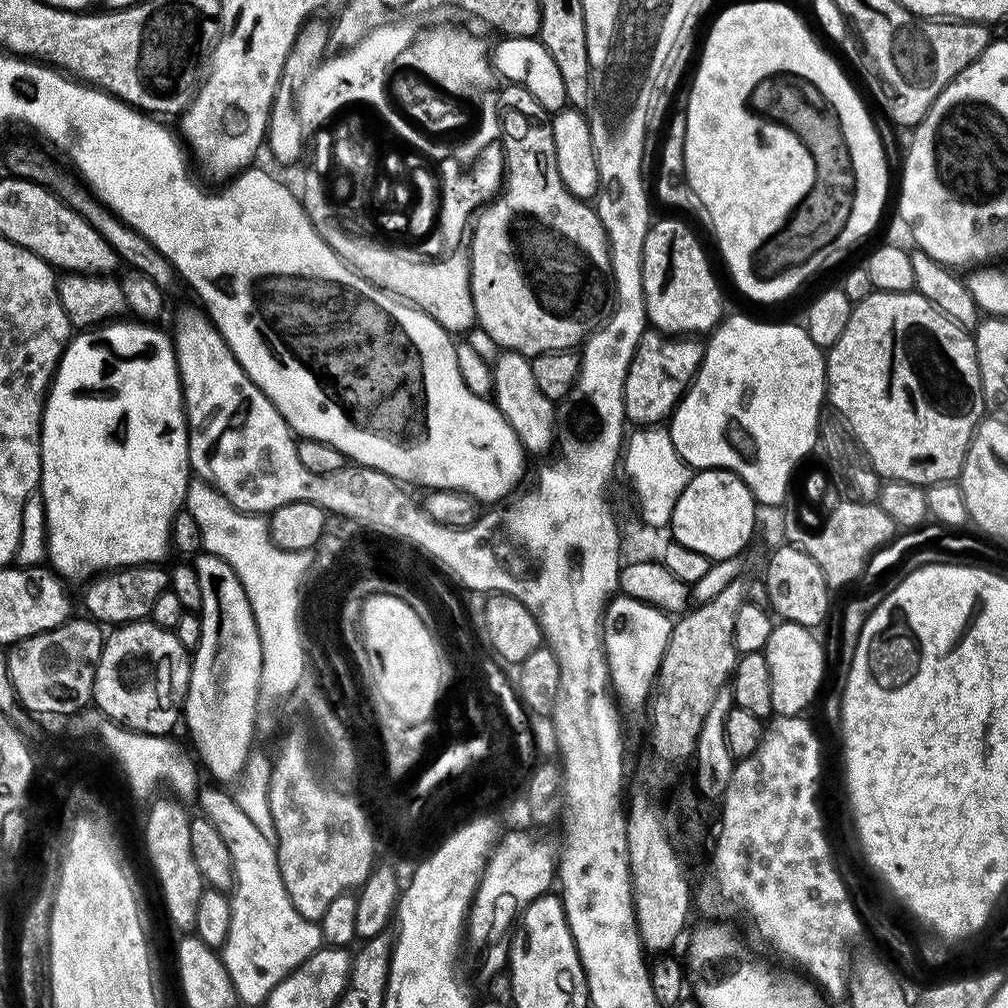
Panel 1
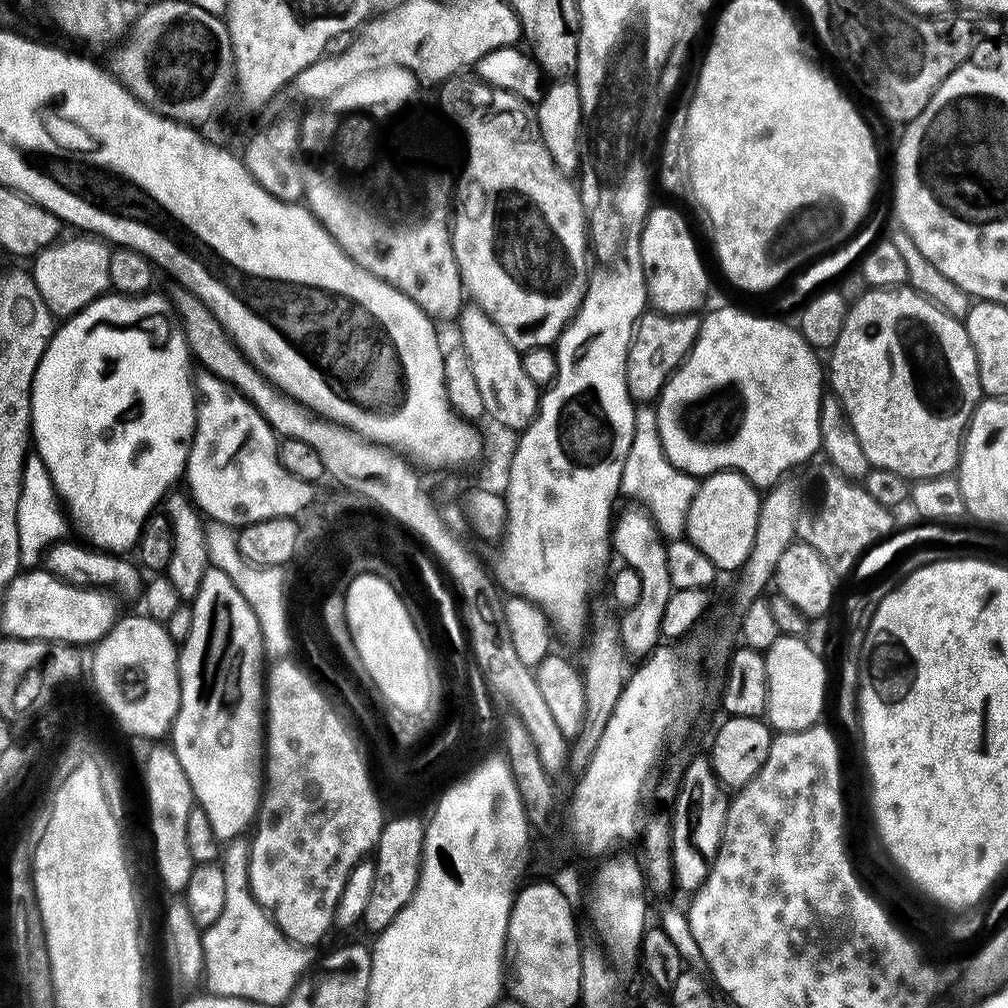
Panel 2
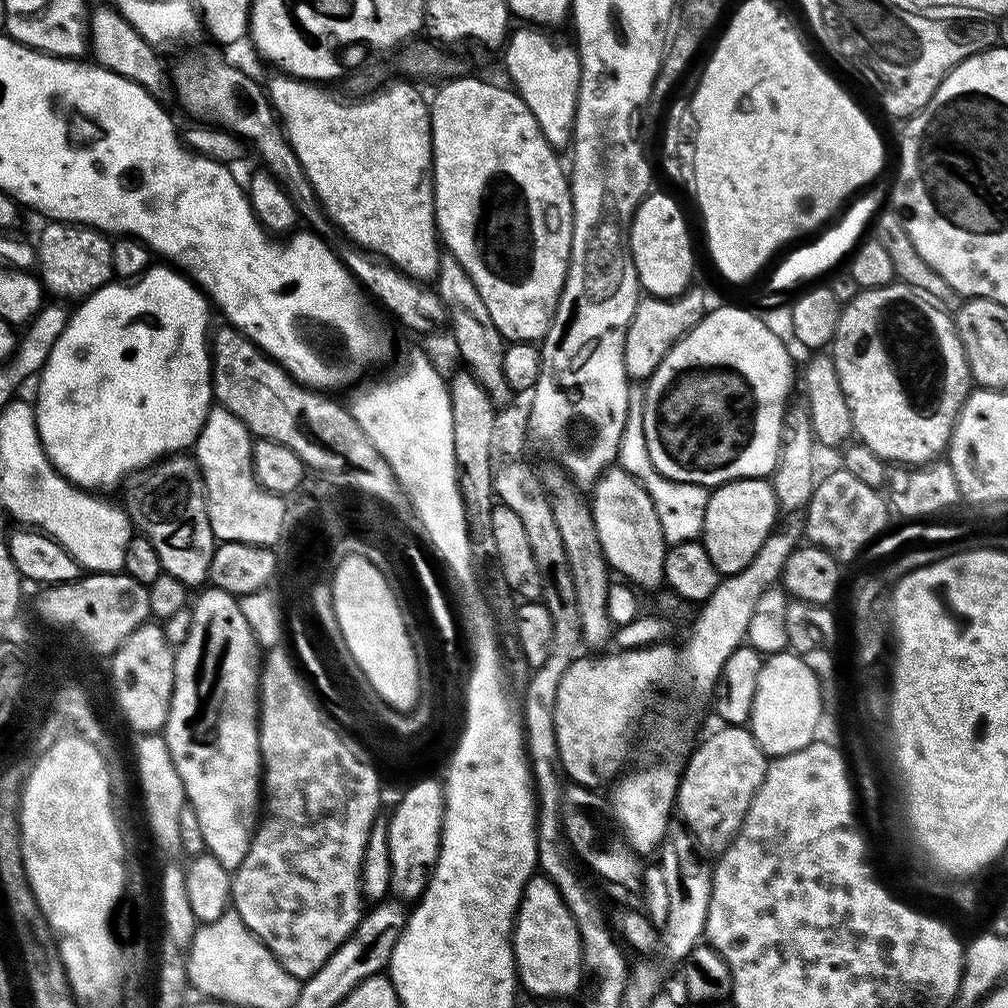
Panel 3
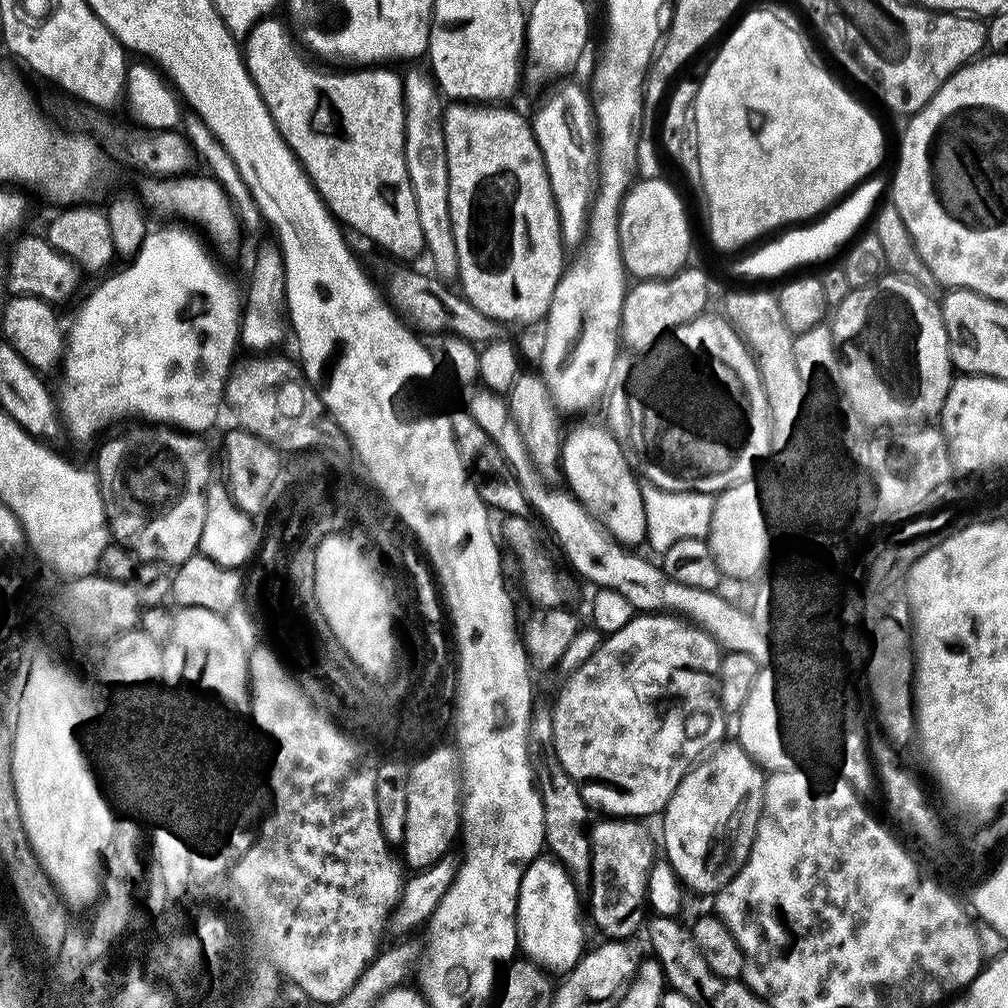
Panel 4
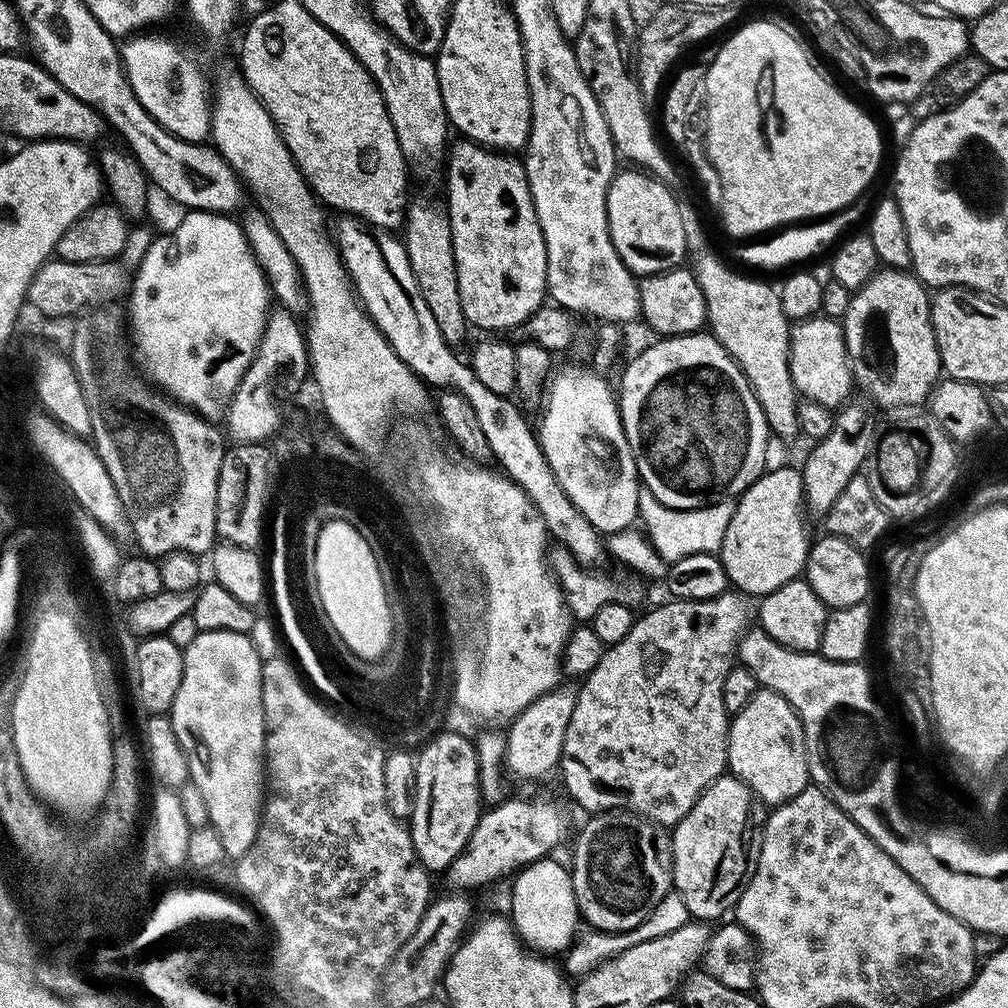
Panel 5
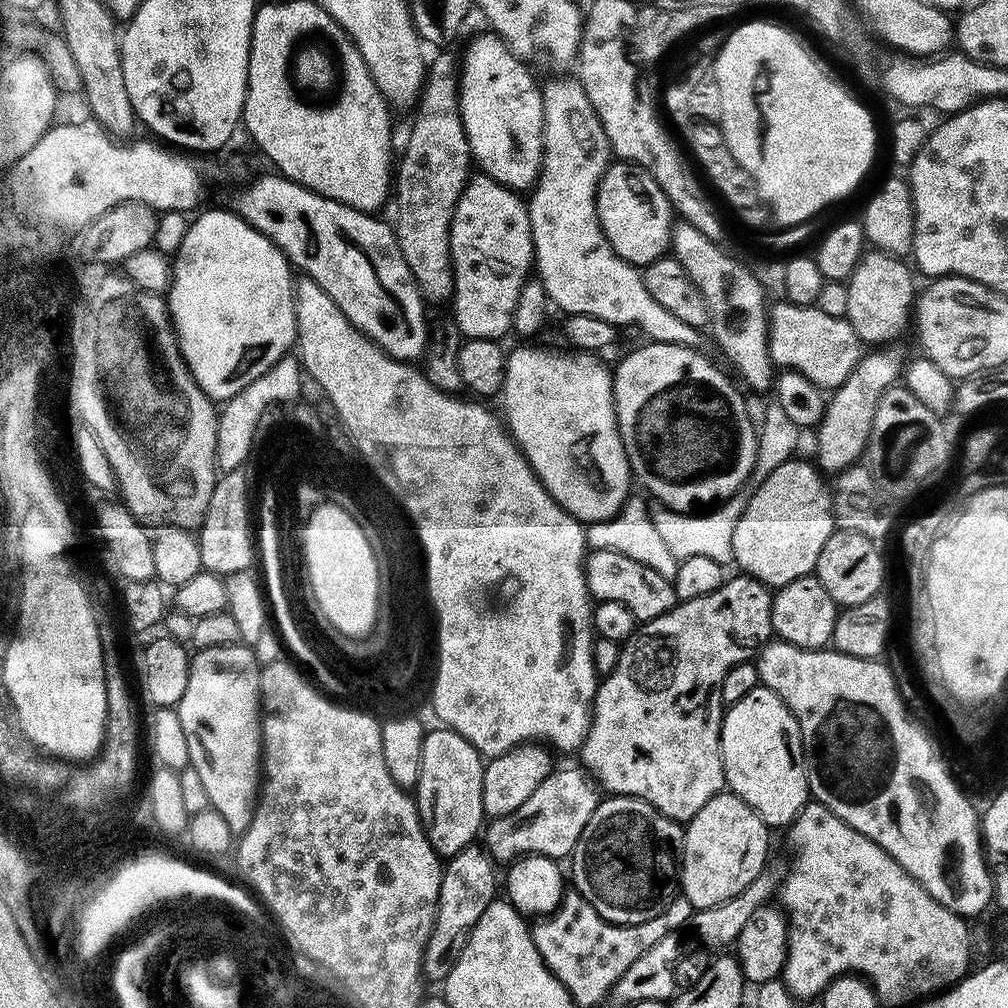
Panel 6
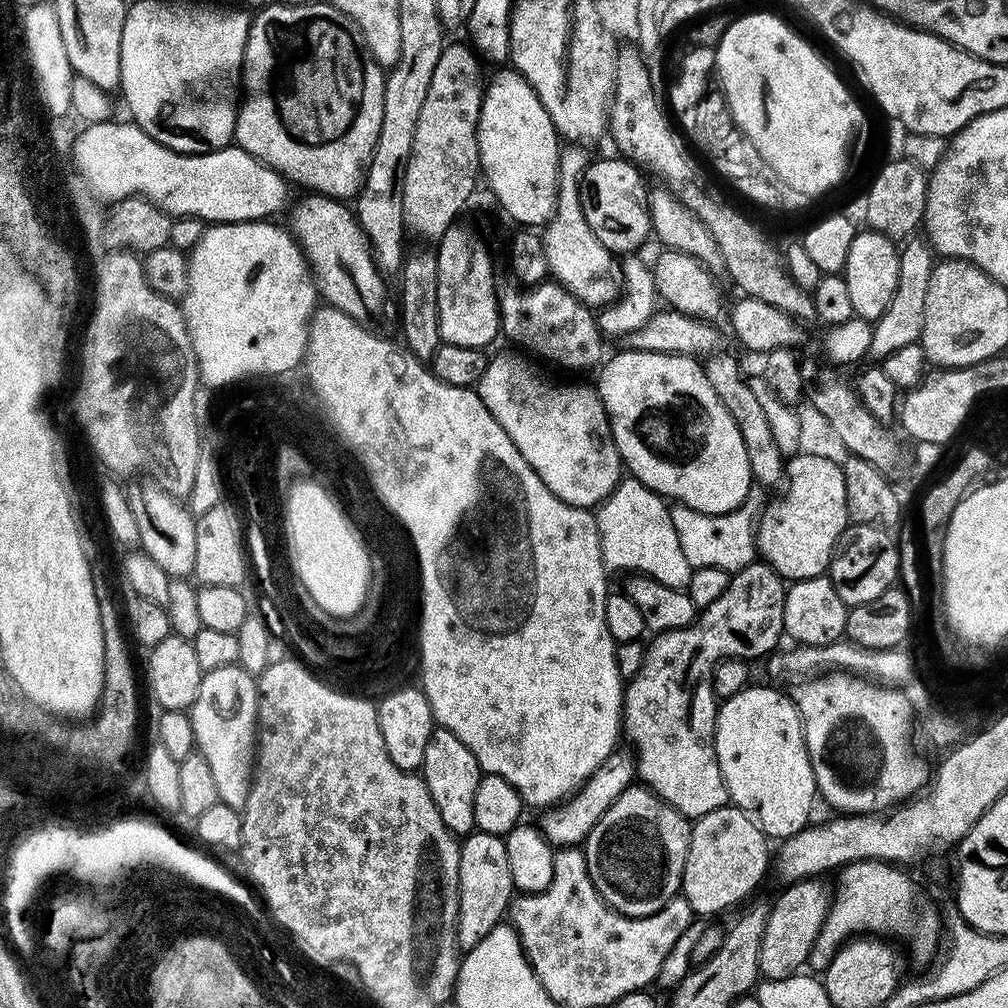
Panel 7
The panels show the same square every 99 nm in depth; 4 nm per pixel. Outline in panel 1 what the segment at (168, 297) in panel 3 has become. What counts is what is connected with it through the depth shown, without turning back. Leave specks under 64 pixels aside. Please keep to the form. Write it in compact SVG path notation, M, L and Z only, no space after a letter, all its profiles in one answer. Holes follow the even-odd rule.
M117 318L87 330L77 331L60 355L60 365L56 368L52 386L44 402L44 421L40 424L42 470L38 495L44 501L46 560L51 571L65 581L84 582L109 570L134 568L145 562L160 562L170 552L172 520L185 507L188 499L188 418L184 415L184 395L180 389L180 371L176 365L173 337L169 333L167 336L162 329L156 327L160 326L152 322L137 322L132 318Z

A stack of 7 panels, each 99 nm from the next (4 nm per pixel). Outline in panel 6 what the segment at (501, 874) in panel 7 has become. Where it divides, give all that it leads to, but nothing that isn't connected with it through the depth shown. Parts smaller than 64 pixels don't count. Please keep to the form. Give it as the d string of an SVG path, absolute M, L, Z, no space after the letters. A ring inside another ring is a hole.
M476 842L469 844L443 865L444 877L438 894L436 917L424 951L425 981L442 982L450 974L452 963L460 957L460 952L472 933L472 927L476 925L478 918L482 918L482 910L486 910L486 906L497 899L496 869L498 864L491 853Z

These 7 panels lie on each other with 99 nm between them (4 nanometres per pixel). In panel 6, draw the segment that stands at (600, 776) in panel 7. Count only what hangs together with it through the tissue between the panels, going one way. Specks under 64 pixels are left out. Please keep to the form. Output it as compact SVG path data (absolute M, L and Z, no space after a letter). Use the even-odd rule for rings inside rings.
M553 769L538 784L534 794L530 794L513 814L489 821L484 830L484 846L493 860L500 864L509 864L526 855L546 856L555 860L571 855L600 801L599 791L591 777L583 769L577 769Z

